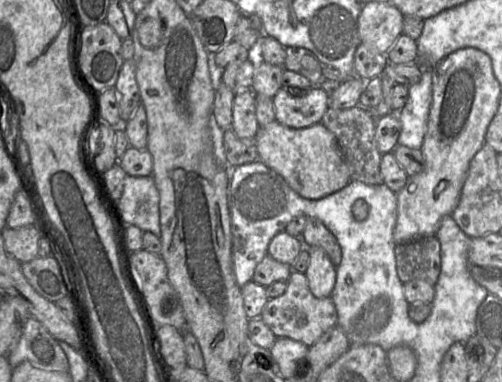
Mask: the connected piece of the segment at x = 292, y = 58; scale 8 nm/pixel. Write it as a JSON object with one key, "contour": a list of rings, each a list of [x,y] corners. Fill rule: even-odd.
{"contour":[[[286,47],[285,50],[284,69],[306,77],[314,87],[327,80],[323,77],[321,63],[310,50],[300,47]]]}

